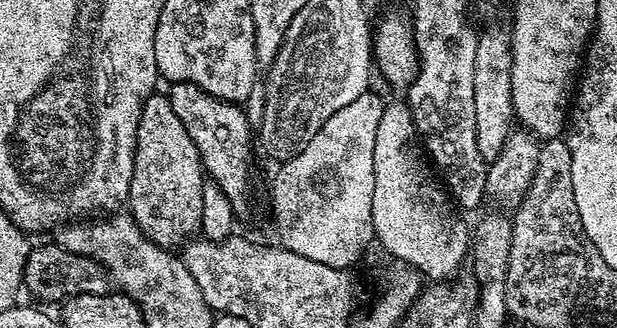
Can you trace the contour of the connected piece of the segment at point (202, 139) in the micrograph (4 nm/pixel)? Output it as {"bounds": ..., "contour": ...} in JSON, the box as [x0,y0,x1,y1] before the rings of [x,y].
{"bounds":[168,83,251,206],"contour":[[[173,83],[169,88],[170,98],[168,105],[174,109],[177,117],[184,124],[187,133],[193,140],[202,160],[205,173],[216,179],[216,184],[223,193],[223,199],[228,202],[234,200],[236,206],[242,206],[246,198],[248,188],[248,172],[250,164],[248,160],[240,160],[240,164],[222,164],[226,162],[226,148],[228,140],[234,136],[244,136],[247,128],[251,127],[251,121],[239,109],[239,105],[229,101],[222,101],[216,96],[204,92],[194,83]]]}

